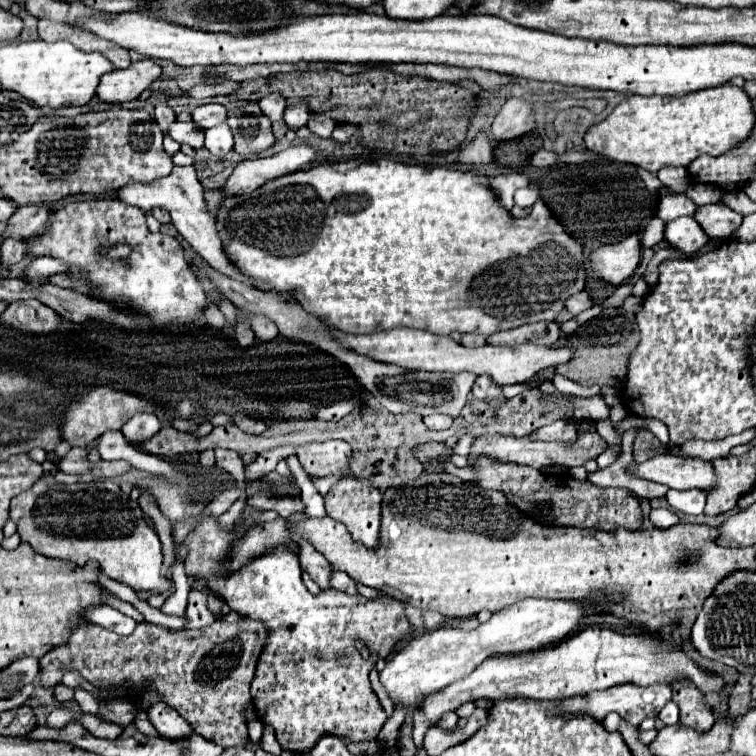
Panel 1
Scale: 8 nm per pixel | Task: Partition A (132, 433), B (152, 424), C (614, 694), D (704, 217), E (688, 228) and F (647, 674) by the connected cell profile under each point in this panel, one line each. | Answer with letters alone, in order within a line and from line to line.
A B
C
D
E
F

